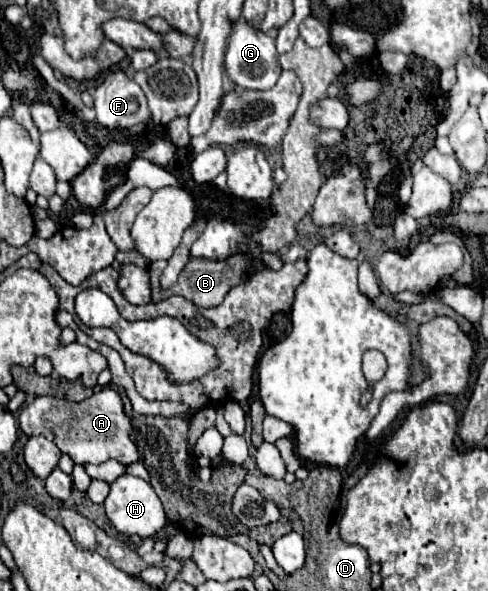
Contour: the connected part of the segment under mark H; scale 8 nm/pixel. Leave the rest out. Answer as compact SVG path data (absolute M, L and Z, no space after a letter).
M122 475L110 485L110 493L104 501L104 507L106 507L106 515L108 515L110 523L116 527L116 531L120 531L124 535L136 533L142 539L146 539L146 537L152 537L158 529L162 529L166 525L164 507L160 503L158 495L154 493L152 485L146 483L144 479L138 479L132 475Z

